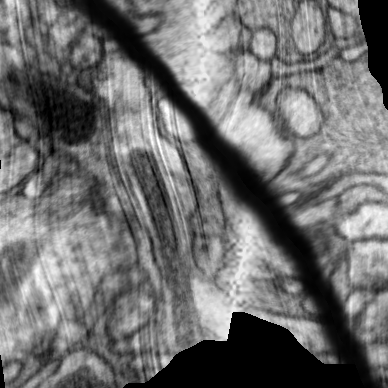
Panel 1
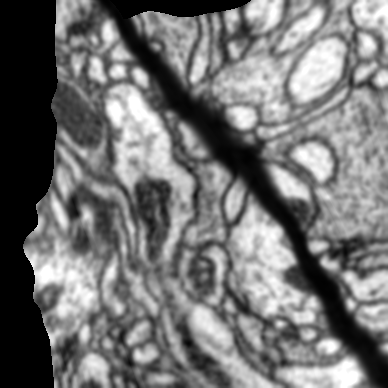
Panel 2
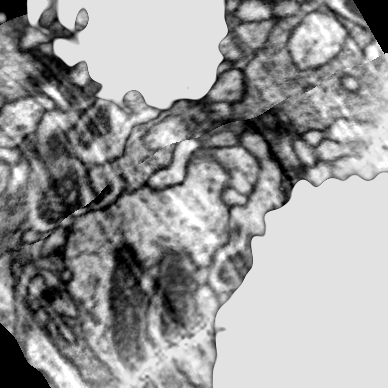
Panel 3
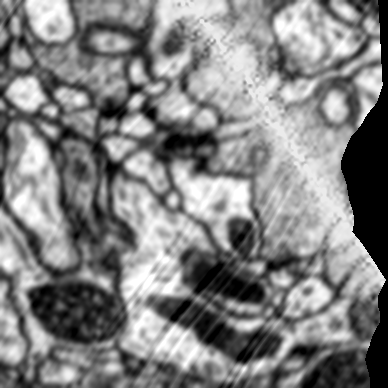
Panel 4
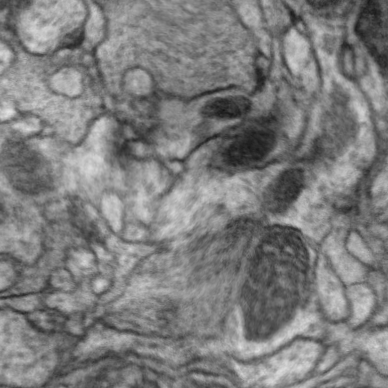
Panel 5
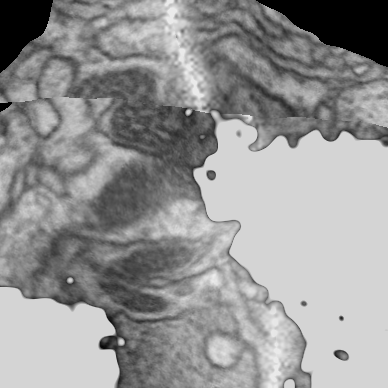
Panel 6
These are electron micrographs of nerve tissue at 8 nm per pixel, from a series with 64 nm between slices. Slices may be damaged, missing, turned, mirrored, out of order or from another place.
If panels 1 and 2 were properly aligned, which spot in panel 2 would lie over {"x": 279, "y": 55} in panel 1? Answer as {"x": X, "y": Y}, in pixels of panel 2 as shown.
{"x": 268, "y": 120}

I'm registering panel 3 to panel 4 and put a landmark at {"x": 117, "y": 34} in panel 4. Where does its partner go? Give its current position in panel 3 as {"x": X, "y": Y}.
{"x": 362, "y": 85}

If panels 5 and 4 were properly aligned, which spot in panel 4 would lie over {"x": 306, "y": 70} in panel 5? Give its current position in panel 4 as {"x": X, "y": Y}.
{"x": 289, "y": 309}

